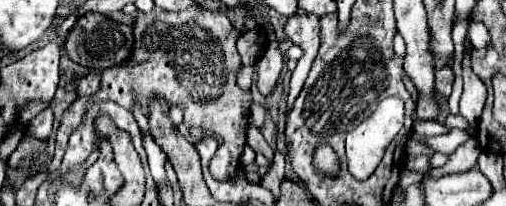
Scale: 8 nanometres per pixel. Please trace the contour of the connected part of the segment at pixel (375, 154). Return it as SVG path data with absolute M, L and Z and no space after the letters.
M386 98L380 102L380 106L360 126L356 126L352 132L348 132L348 136L346 136L346 158L348 158L348 170L354 178L366 180L376 170L376 166L380 164L380 160L384 156L384 150L396 138L402 124L404 124L402 100L400 98Z

